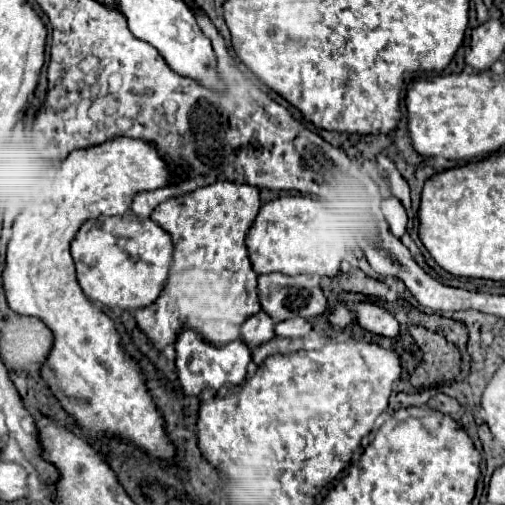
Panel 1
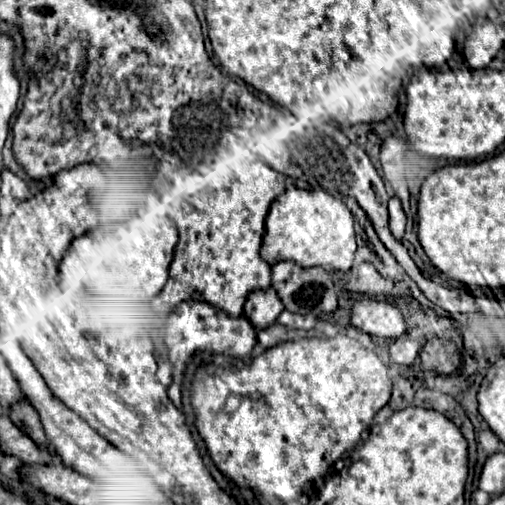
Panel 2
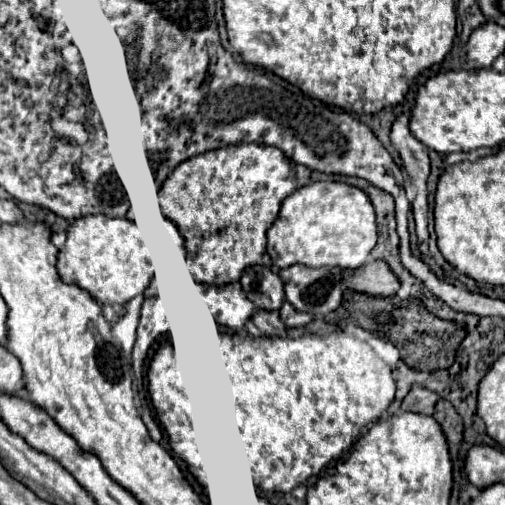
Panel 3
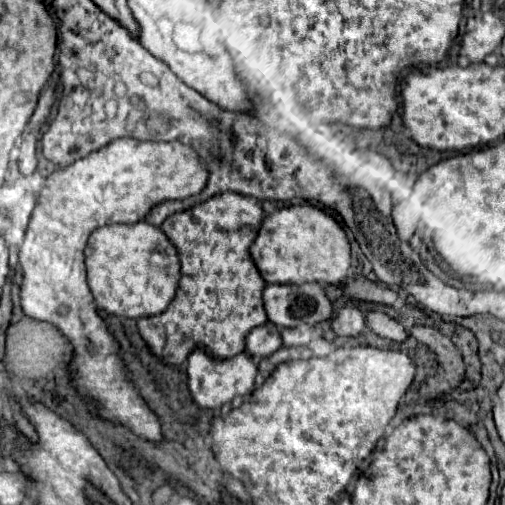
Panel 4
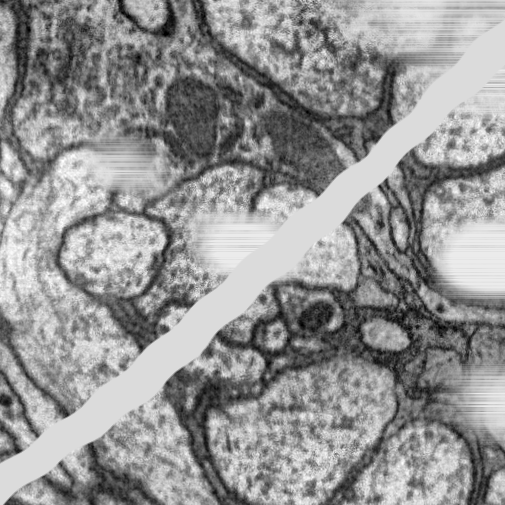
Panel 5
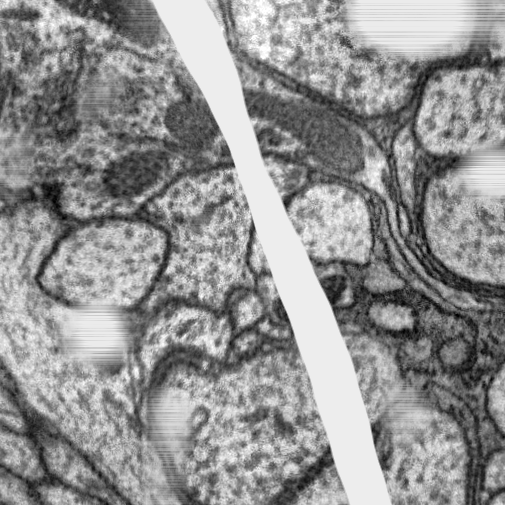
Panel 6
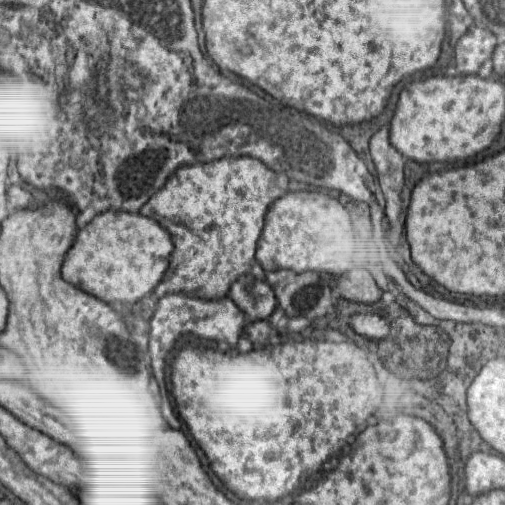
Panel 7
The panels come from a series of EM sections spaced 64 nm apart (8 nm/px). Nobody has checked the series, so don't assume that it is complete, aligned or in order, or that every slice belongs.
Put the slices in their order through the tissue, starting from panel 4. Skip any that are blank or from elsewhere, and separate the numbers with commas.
4, 1, 5, 2, 6, 7, 3

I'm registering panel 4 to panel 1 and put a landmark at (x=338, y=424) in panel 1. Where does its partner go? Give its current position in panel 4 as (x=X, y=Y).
(x=346, y=431)

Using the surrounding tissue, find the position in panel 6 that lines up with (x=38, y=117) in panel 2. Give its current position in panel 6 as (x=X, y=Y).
(x=18, y=123)

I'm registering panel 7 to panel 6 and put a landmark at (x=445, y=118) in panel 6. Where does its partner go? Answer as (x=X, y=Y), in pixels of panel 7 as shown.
(x=427, y=125)

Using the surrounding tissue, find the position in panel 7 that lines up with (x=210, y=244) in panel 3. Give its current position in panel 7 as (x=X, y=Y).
(x=197, y=249)

